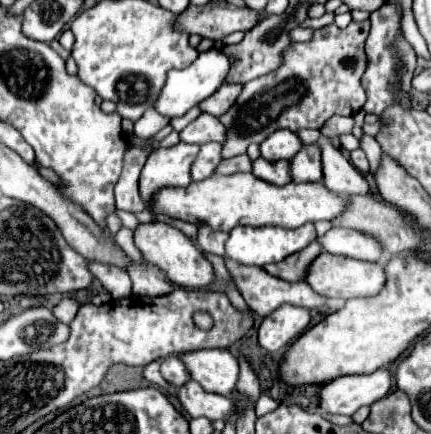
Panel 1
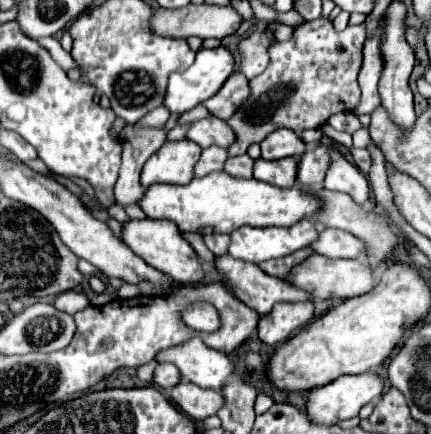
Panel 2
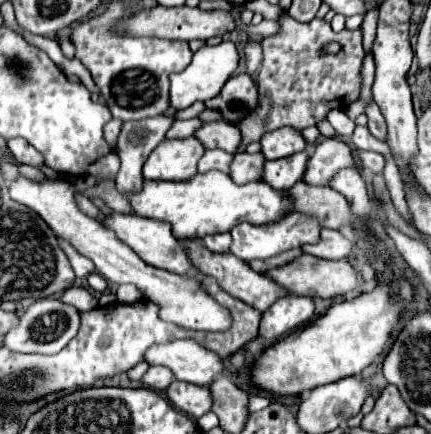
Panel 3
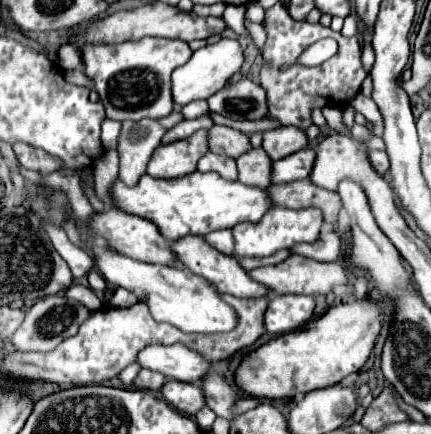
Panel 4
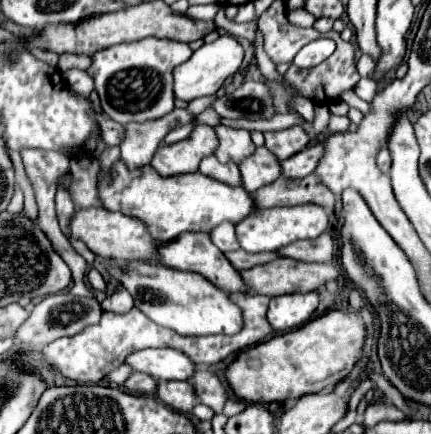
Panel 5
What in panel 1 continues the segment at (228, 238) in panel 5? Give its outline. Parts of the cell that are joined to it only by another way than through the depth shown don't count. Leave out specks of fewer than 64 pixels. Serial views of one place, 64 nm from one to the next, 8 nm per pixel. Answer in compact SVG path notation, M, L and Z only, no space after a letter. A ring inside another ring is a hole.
M208 226L198 228L198 246L204 252L212 252L216 256L224 256L224 244L228 240L228 234L224 232L212 232Z

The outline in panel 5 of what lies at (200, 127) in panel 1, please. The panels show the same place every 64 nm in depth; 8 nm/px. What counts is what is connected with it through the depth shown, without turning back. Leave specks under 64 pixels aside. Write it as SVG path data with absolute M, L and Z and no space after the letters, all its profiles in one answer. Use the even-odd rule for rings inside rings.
M218 126L216 134L220 138L220 146L216 150L216 158L220 162L240 164L244 158L248 158L256 150L254 142L250 140L250 132L248 130Z

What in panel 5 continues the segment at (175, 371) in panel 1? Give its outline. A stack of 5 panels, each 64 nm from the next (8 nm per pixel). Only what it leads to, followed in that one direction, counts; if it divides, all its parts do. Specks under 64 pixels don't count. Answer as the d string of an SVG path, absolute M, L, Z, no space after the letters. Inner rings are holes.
M134 372L132 376L128 376L128 380L124 382L124 388L128 392L134 394L154 394L156 390L156 380L152 380L152 376L144 376L140 372Z

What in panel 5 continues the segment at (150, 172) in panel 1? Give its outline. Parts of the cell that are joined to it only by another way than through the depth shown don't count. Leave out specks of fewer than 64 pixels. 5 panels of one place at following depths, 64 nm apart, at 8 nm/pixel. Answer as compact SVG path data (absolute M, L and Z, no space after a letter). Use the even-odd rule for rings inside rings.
M196 124L186 140L170 146L160 146L150 164L162 176L198 172L200 160L212 156L216 146L218 146L218 136L214 128L206 124Z

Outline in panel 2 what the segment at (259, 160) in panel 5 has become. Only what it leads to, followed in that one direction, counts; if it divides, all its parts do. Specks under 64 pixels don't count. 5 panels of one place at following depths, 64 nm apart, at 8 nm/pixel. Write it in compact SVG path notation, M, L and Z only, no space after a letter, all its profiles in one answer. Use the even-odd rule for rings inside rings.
M248 154L236 156L236 158L228 158L224 170L232 176L232 178L252 178L252 168L254 168L254 158L250 158Z

